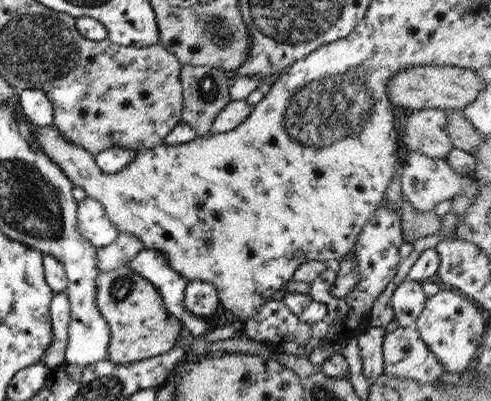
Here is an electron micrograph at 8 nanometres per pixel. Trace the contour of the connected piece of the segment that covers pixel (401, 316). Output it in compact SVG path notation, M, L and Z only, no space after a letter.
M405 279L391 295L389 305L393 310L392 321L396 322L397 327L414 326L426 299L421 283Z

